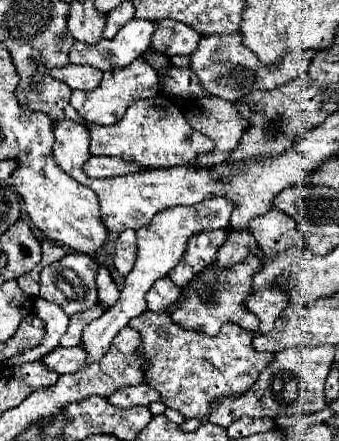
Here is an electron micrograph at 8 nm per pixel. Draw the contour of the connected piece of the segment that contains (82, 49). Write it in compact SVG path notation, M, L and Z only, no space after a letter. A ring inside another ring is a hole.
M132 18L126 26L120 28L120 32L112 40L102 38L96 44L74 42L68 56L72 64L88 64L102 72L114 66L126 66L148 50L154 32L156 22Z

